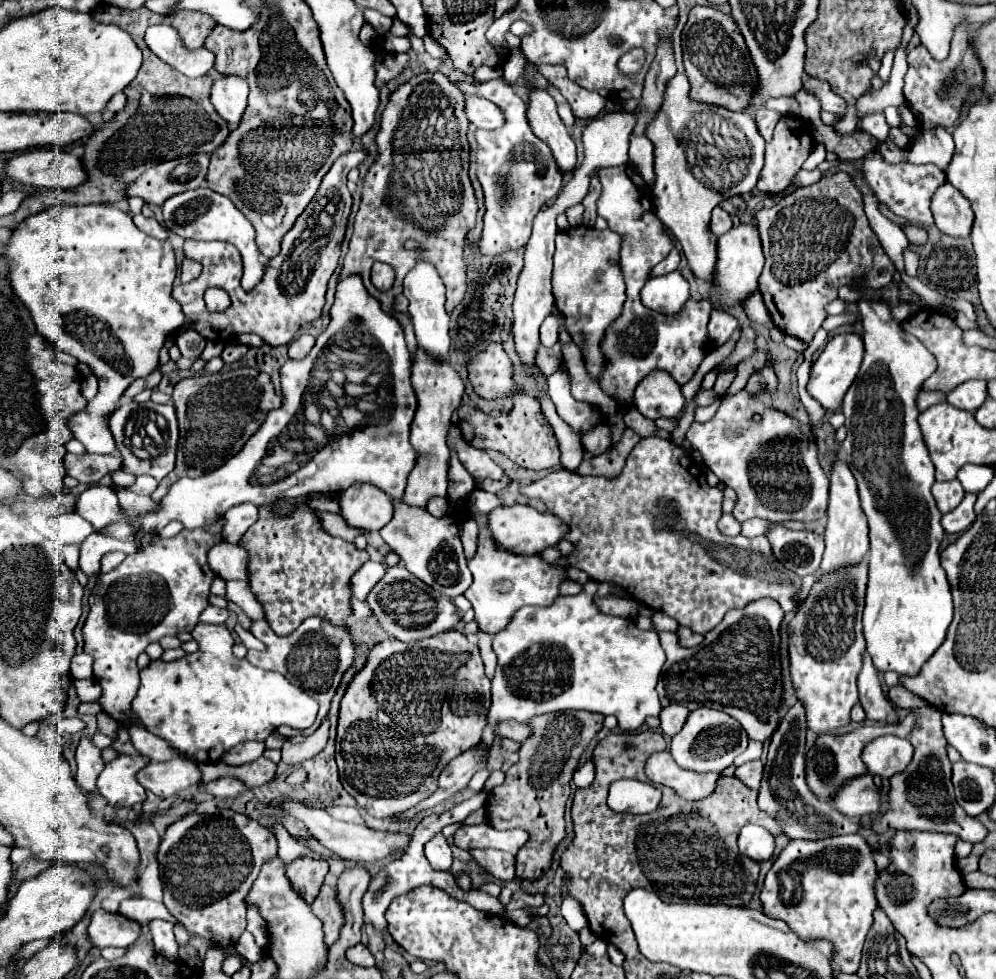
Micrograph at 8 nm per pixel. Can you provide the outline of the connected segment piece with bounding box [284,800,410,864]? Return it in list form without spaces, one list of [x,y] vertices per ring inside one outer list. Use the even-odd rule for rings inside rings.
[[[288,800],[288,804],[284,804],[284,806],[292,812],[292,816],[296,816],[298,820],[302,820],[306,824],[306,828],[310,830],[310,834],[316,840],[320,840],[326,848],[330,848],[336,856],[340,856],[344,860],[352,860],[352,862],[360,862],[360,864],[370,864],[374,860],[386,858],[394,850],[402,852],[408,846],[408,842],[410,842],[410,836],[406,836],[406,834],[388,834],[388,832],[378,832],[378,830],[368,828],[368,826],[338,822],[338,820],[330,818],[330,814],[324,812],[324,810],[308,810],[308,808],[300,806],[300,804],[294,804],[292,800]]]

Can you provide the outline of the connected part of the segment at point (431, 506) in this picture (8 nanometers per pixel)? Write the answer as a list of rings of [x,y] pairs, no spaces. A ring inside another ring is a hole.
[[[436,497],[429,500],[426,509],[434,517],[442,517],[447,511],[447,499],[444,497]]]

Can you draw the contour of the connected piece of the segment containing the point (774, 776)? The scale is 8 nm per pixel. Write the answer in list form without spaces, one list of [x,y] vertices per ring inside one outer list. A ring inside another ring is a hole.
[[[798,700],[782,718],[776,734],[772,736],[766,766],[764,766],[764,778],[758,794],[758,806],[772,818],[776,818],[784,830],[786,836],[792,840],[822,840],[838,834],[852,834],[862,828],[862,822],[854,822],[846,818],[844,814],[836,812],[828,802],[816,798],[812,790],[806,784],[806,712],[802,702]]]

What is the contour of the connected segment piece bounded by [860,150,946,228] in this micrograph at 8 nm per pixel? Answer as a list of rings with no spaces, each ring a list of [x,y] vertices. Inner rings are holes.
[[[872,150],[862,158],[860,172],[862,172],[864,182],[870,186],[870,190],[878,198],[878,202],[886,204],[890,212],[894,212],[900,218],[906,218],[910,224],[916,224],[916,226],[922,226],[922,228],[932,226],[930,200],[936,188],[946,182],[946,174],[938,170],[938,166],[932,166],[932,164],[916,166],[910,162],[890,164],[890,162],[884,162],[884,158],[880,158],[878,150]]]

